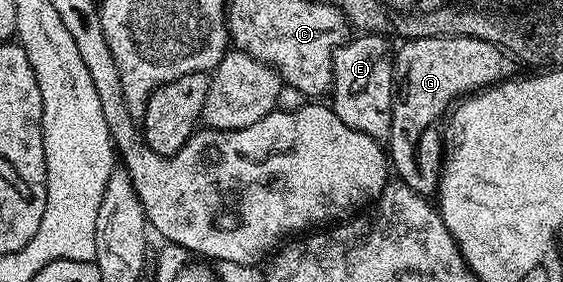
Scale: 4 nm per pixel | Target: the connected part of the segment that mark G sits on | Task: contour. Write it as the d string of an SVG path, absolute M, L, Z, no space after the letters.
M409 38L401 46L392 59L394 89L386 150L395 177L414 192L432 196L442 177L442 142L436 139L436 125L461 98L513 77L517 63L502 47L473 38Z

